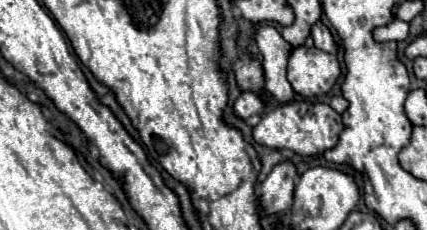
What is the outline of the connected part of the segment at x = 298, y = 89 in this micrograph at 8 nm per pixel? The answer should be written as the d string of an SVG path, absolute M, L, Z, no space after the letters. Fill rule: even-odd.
M297 46L291 50L287 80L296 94L311 98L327 94L341 76L339 60L319 48Z

